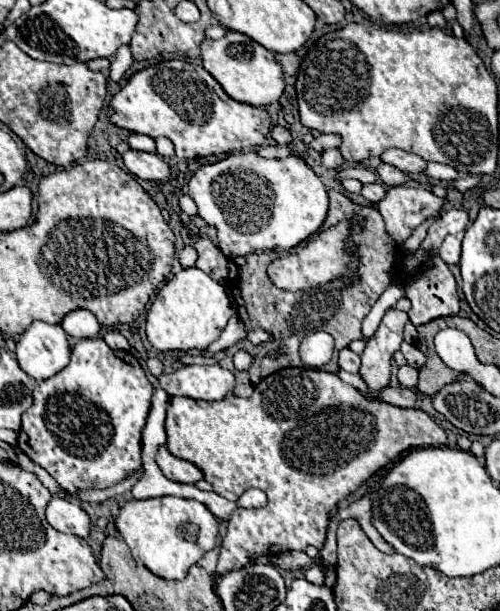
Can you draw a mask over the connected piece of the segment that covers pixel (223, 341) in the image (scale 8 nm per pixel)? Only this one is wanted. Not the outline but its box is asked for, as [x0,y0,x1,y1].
[211,316,247,352]

